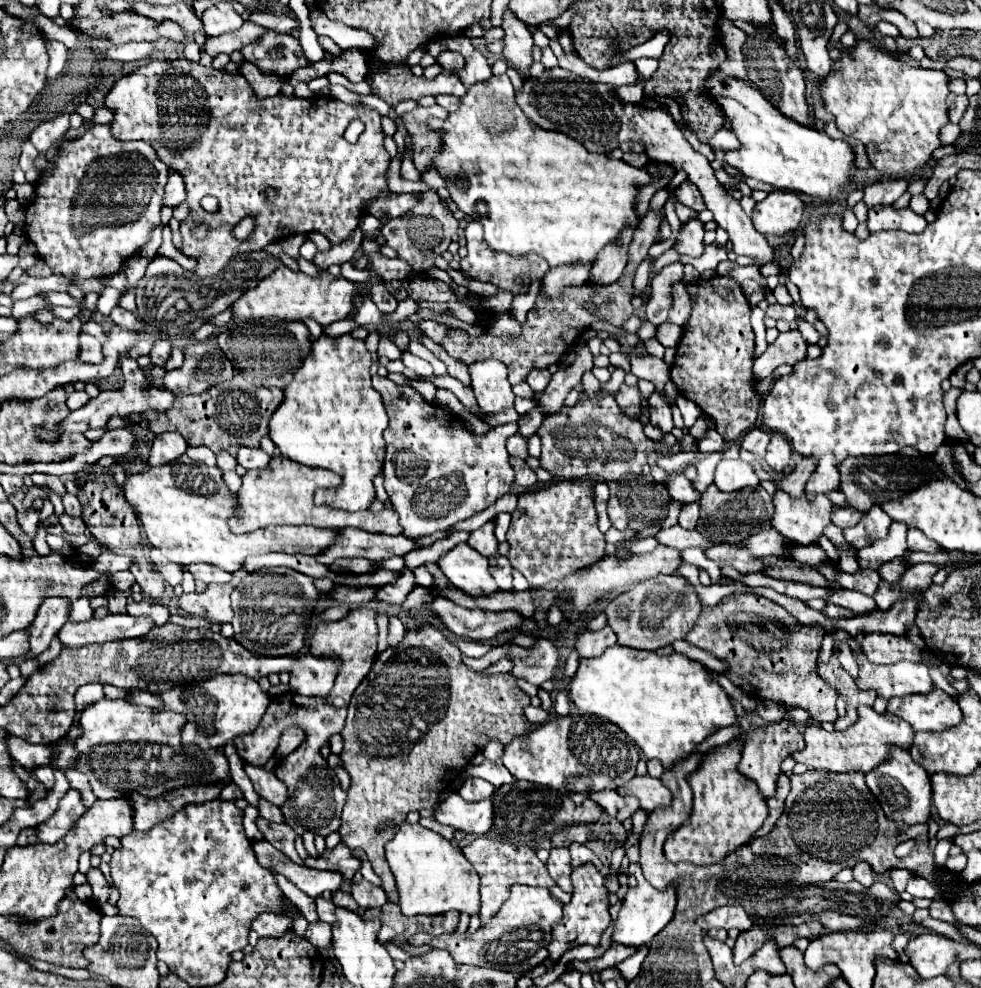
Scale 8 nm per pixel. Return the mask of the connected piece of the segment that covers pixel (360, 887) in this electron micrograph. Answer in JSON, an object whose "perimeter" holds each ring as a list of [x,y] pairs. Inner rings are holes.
{"perimeter":[[[360,882],[352,886],[352,896],[360,908],[380,908],[386,904],[386,894],[380,886],[372,886],[368,882]]]}

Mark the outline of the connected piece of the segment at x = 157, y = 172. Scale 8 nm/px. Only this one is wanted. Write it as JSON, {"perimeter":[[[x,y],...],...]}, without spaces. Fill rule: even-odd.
{"perimeter":[[[108,122],[108,124],[96,124],[82,138],[64,142],[62,148],[60,148],[60,154],[56,158],[56,164],[54,164],[52,172],[44,180],[40,180],[36,184],[36,198],[26,208],[26,236],[36,244],[38,254],[54,270],[54,274],[64,274],[64,276],[74,278],[74,280],[80,280],[80,278],[102,278],[102,276],[116,274],[120,270],[120,266],[122,266],[122,260],[128,258],[128,256],[132,256],[132,254],[136,254],[146,244],[150,230],[156,224],[160,224],[160,208],[162,208],[164,186],[168,182],[168,176],[170,176],[170,168],[158,158],[156,150],[150,144],[146,144],[144,140],[118,140],[118,138],[114,138],[112,136],[112,122]]]}

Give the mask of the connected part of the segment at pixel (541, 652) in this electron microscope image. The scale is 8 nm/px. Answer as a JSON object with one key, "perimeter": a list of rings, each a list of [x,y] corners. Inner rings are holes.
{"perimeter":[[[540,638],[528,658],[524,656],[524,648],[520,646],[512,646],[508,654],[514,656],[512,676],[520,676],[534,686],[550,680],[554,676],[554,670],[558,668],[558,646],[548,638]]]}

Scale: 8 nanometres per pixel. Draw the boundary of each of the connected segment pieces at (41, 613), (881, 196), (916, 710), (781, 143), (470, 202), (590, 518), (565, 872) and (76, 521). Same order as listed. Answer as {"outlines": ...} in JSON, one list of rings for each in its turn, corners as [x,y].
{"outlines":[[[[52,596],[42,602],[30,628],[30,652],[34,656],[42,654],[50,646],[56,632],[70,618],[70,612],[72,600],[66,600],[62,596]]],[[[892,180],[892,182],[878,182],[864,188],[864,204],[872,210],[876,206],[888,206],[894,200],[898,200],[906,192],[908,182],[904,180]]],[[[930,692],[930,696],[902,696],[888,700],[888,712],[914,724],[914,730],[946,730],[962,722],[962,710],[946,692]]],[[[716,72],[710,76],[706,88],[710,96],[722,106],[722,112],[726,116],[726,122],[732,126],[734,134],[742,142],[742,148],[736,152],[726,152],[726,162],[734,168],[738,168],[744,176],[756,178],[760,182],[772,184],[776,190],[790,190],[790,192],[802,192],[806,196],[818,198],[818,200],[836,200],[836,196],[852,182],[856,174],[854,164],[854,150],[844,140],[832,140],[826,132],[814,130],[810,126],[802,126],[796,120],[784,116],[776,106],[772,106],[756,88],[748,86],[744,80],[736,80],[730,76],[724,76],[722,72]]],[[[506,74],[492,76],[486,84],[476,84],[462,98],[460,110],[446,120],[428,120],[430,128],[446,132],[444,146],[434,158],[440,176],[448,180],[446,188],[456,206],[478,220],[484,228],[488,246],[510,256],[538,254],[550,268],[592,264],[598,252],[616,242],[626,230],[636,232],[640,218],[636,214],[638,192],[652,182],[646,170],[638,170],[624,160],[606,154],[592,154],[580,142],[562,132],[548,132],[532,124],[516,104],[516,92]]],[[[562,480],[518,496],[518,506],[512,512],[512,522],[506,534],[510,544],[508,560],[526,576],[530,586],[546,586],[548,582],[560,580],[602,558],[606,540],[598,528],[592,484],[594,482],[572,484]]],[[[552,848],[550,850],[550,858],[546,862],[550,876],[556,880],[556,884],[564,890],[564,892],[572,892],[572,880],[570,880],[570,852],[568,848]]],[[[62,514],[60,524],[66,534],[86,534],[86,524],[82,522],[82,518],[72,518],[68,514]]]]}

